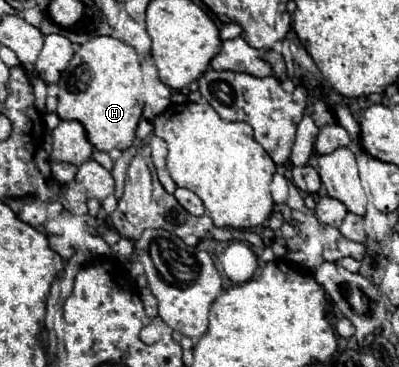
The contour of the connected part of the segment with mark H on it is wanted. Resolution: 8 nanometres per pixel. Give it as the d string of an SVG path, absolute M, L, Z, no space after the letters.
M96 36L70 60L68 68L62 72L58 86L58 110L56 114L62 120L78 120L84 124L86 136L94 148L102 152L126 150L134 144L136 126L142 114L142 70L140 56L128 44L112 36Z

